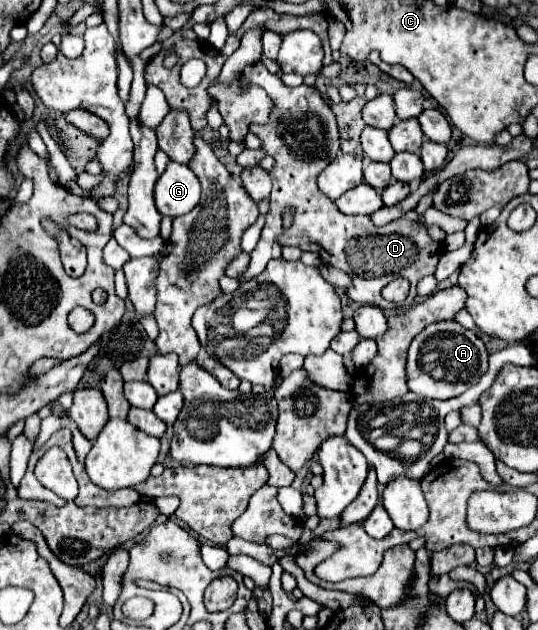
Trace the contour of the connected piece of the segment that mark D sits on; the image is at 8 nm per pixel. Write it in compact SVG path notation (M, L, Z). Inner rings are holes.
M261 59L253 65L247 65L241 75L241 87L259 85L267 91L273 101L273 109L269 113L269 123L265 125L249 125L249 131L255 133L263 141L263 149L275 159L275 165L269 169L273 191L269 197L269 213L265 217L265 227L261 233L261 241L251 253L251 265L245 271L243 279L257 277L265 265L271 261L271 245L293 245L303 251L325 251L321 257L331 263L335 269L341 269L351 277L351 287L347 287L349 299L361 305L377 305L381 309L389 309L389 303L381 297L381 289L393 279L405 277L411 283L409 299L403 307L411 305L415 299L415 285L425 275L433 275L437 263L443 255L443 245L429 237L427 227L421 223L411 223L405 217L377 227L365 215L343 215L337 211L337 205L325 195L321 195L317 187L317 175L337 157L339 153L339 133L331 107L323 101L317 87L299 85L287 87L277 75L271 75ZM285 207L295 207L293 225L289 229L283 227L281 215Z

